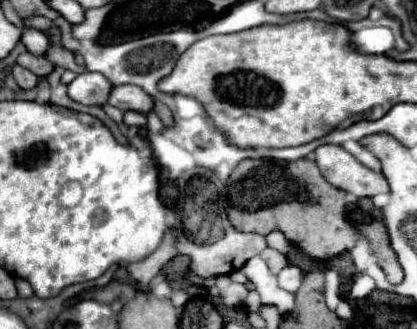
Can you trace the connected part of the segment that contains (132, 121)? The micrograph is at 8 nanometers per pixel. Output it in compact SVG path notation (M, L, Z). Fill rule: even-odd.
M124 111L124 123L128 127L144 127L146 125L146 117L138 111Z

